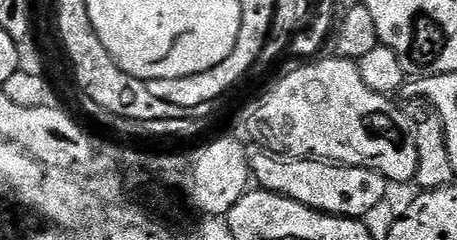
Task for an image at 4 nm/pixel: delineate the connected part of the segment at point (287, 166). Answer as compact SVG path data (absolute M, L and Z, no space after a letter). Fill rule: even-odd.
M260 148L251 149L248 164L252 167L255 183L267 192L289 196L314 210L327 212L329 216L362 218L370 214L374 206L385 203L384 195L389 180L374 170L359 168L353 164L337 164L331 160L285 156Z

